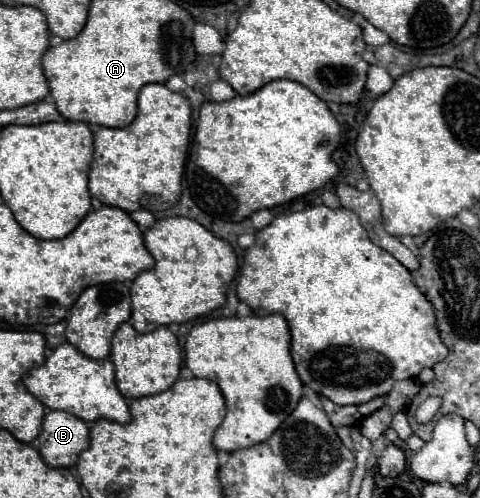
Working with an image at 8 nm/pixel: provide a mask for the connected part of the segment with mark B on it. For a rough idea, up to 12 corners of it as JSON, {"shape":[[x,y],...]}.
{"shape":[[66,411],[42,421],[38,451],[50,467],[76,465],[86,423]]}

